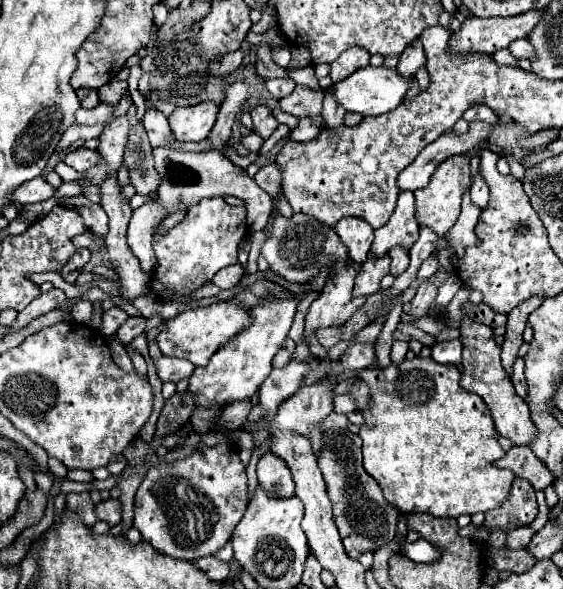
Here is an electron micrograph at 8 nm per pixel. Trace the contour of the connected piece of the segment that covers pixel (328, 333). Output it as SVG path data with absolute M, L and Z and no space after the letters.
M336 325L336 327L320 327L318 331L316 331L316 337L318 337L318 341L320 341L320 345L322 347L326 347L326 349L330 349L330 347L334 347L338 341L342 341L342 325Z

